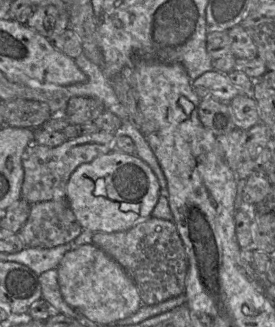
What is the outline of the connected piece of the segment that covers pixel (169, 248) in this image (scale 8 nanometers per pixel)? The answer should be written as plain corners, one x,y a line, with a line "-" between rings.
153,216
122,232
93,232
92,244
115,260
135,283
144,305
156,305
184,294
188,261
173,221

